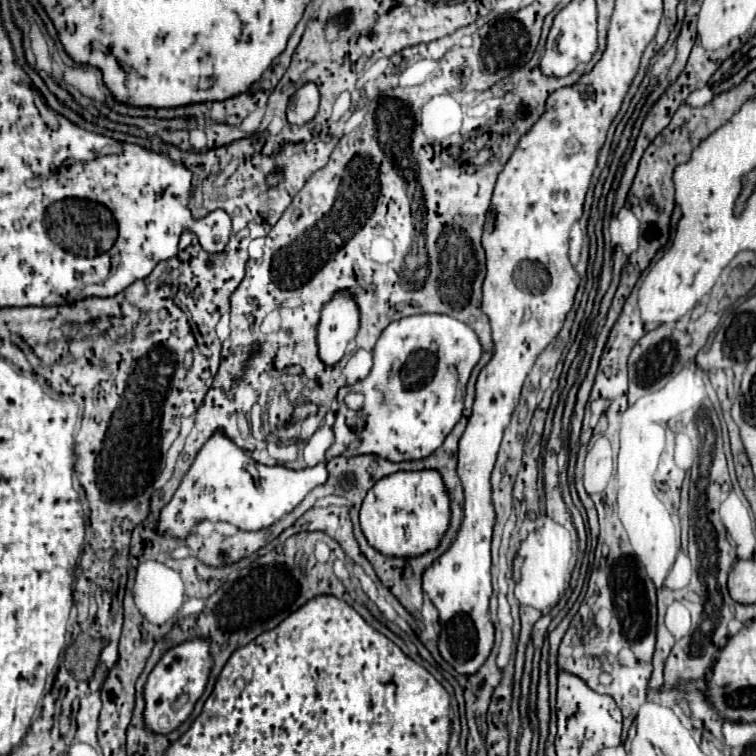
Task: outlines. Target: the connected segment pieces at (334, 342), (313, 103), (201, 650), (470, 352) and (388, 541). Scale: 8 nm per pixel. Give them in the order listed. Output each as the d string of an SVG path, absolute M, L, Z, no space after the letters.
M341 290L335 294L335 300L331 300L331 304L327 304L321 312L317 332L319 358L325 364L337 364L343 358L349 340L355 338L357 328L359 308L355 300L351 300L351 296Z
M307 82L293 94L287 108L287 120L295 126L303 126L317 114L317 108L319 108L319 88L313 82Z
M193 638L183 644L169 648L145 684L145 724L151 732L169 734L173 732L191 712L195 702L201 698L209 674L213 668L211 656L211 640L209 638Z
M415 314L391 322L373 348L371 374L339 390L339 394L367 394L367 404L371 404L367 422L361 410L355 412L341 406L333 424L335 442L327 450L327 460L359 454L375 454L395 462L427 458L461 420L465 386L479 360L479 336L457 318L447 314Z
M419 470L419 472L395 472L379 480L365 496L361 506L361 530L367 536L373 548L387 556L419 556L419 552L427 552L437 548L443 532L449 524L449 496L445 494L443 480L435 470Z

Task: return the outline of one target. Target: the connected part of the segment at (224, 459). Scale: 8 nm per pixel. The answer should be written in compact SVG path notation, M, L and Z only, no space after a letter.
M217 430L197 452L195 462L191 464L189 472L185 474L181 486L177 488L173 500L161 510L159 518L159 532L185 538L191 528L201 522L201 520L211 520L211 522L229 522L237 526L239 530L261 530L269 528L275 524L279 518L289 514L315 486L323 484L327 480L327 470L325 466L315 466L315 468L305 468L305 470L289 470L285 466L265 466L255 462L243 448L239 448L233 440L229 440L221 430Z

